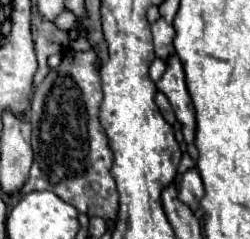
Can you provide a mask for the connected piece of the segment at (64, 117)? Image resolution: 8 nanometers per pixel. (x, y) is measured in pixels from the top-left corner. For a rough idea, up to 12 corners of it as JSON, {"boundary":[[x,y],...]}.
{"boundary":[[68,51],[30,105],[46,189],[114,221],[96,51]]}

